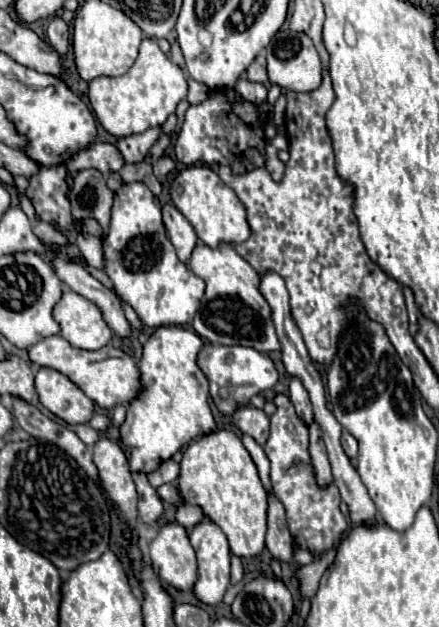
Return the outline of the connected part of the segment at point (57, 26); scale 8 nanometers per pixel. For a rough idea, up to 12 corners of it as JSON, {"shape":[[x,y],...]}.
{"shape":[[61,18],[49,24],[47,38],[59,56],[67,54],[69,30]]}

